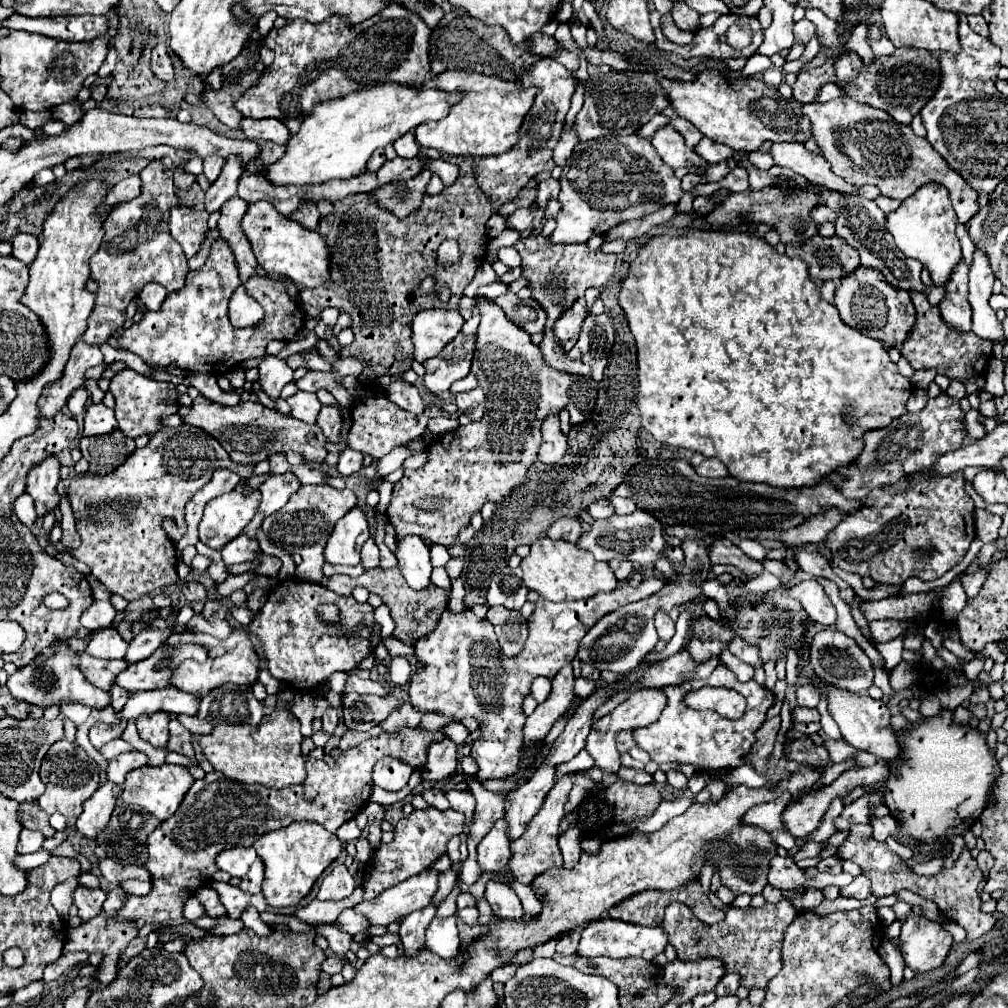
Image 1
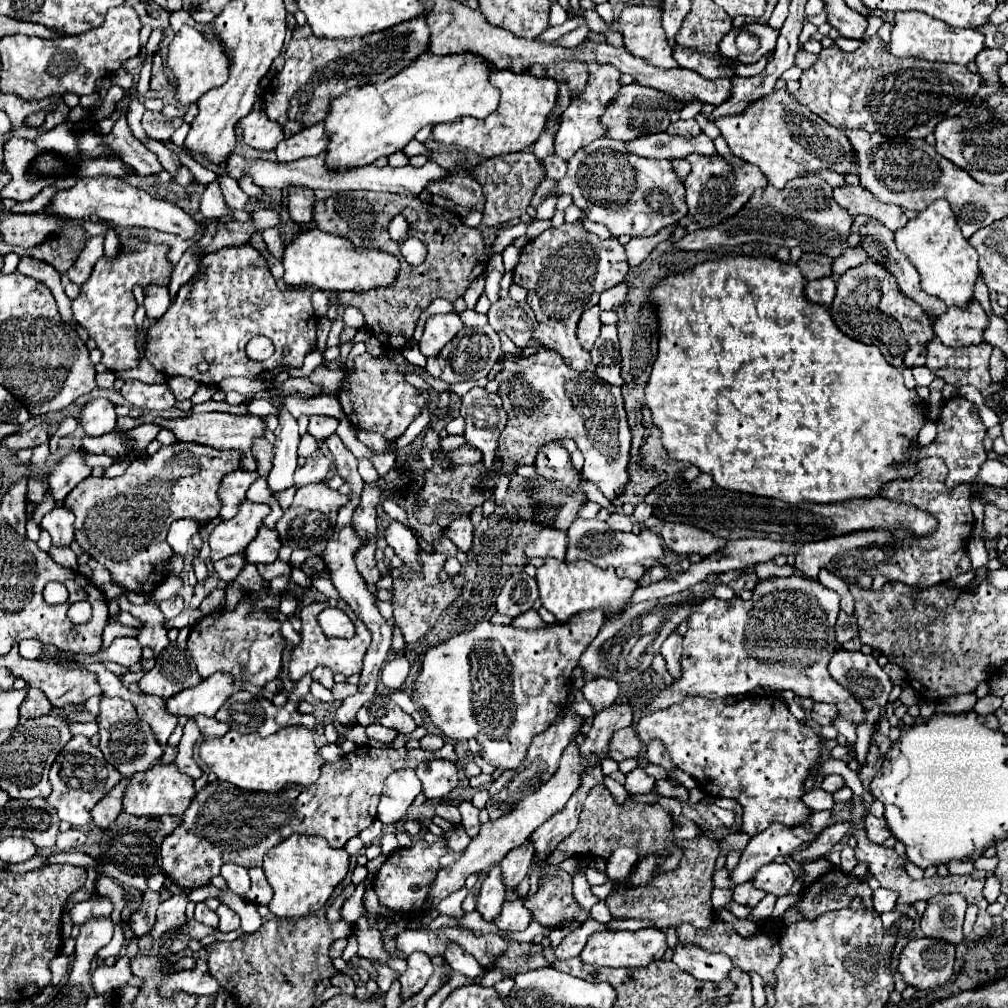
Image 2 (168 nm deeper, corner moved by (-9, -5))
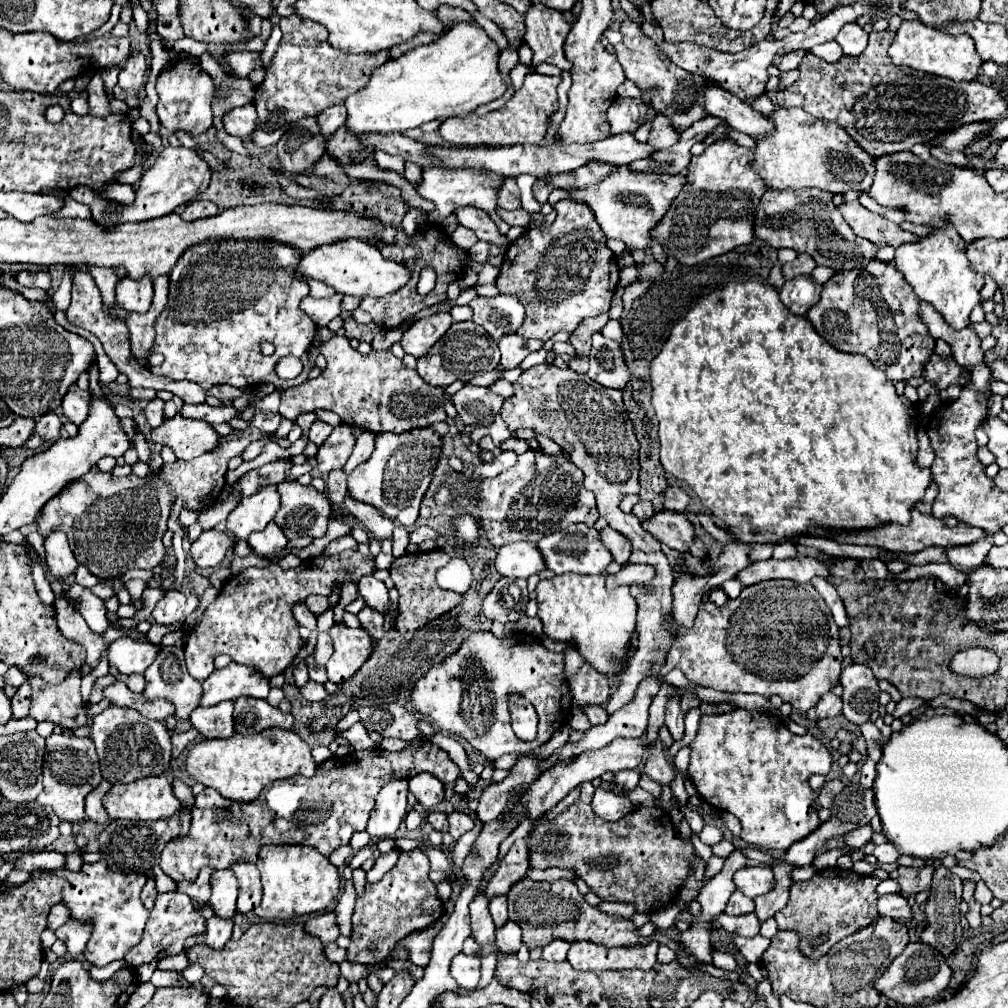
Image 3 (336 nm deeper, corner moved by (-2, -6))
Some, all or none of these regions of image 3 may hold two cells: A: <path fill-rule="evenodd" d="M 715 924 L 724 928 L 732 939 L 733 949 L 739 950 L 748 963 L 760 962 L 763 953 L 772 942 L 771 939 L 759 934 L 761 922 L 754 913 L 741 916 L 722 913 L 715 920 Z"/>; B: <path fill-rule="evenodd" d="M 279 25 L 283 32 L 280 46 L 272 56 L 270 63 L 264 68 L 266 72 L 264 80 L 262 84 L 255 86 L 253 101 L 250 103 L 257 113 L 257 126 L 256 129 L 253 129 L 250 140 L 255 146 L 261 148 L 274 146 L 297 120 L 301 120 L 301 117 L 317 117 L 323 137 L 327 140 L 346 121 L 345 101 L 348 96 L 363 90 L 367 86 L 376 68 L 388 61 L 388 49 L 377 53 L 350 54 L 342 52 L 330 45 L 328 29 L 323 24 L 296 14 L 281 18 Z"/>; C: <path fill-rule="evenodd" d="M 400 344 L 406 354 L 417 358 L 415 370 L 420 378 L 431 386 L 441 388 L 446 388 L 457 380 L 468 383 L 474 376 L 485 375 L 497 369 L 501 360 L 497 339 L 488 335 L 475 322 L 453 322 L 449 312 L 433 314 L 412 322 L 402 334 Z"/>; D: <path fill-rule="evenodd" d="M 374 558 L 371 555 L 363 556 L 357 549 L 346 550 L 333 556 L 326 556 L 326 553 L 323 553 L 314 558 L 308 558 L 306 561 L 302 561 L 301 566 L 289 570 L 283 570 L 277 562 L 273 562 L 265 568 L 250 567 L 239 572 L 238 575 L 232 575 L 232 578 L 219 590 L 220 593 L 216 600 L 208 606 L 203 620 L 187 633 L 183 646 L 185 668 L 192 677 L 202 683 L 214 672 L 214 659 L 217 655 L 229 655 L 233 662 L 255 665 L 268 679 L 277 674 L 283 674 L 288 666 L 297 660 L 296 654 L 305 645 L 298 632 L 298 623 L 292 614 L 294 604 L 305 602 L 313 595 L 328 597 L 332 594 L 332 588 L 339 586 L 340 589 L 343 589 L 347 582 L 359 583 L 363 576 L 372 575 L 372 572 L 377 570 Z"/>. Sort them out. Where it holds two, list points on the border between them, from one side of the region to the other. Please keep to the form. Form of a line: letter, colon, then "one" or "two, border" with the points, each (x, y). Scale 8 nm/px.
A: two, border (758, 934), (751, 937), (744, 935), (730, 936)
B: two, border (344, 103), (328, 105), (317, 117)
C: two, border (453, 322), (436, 343), (417, 358)
D: one

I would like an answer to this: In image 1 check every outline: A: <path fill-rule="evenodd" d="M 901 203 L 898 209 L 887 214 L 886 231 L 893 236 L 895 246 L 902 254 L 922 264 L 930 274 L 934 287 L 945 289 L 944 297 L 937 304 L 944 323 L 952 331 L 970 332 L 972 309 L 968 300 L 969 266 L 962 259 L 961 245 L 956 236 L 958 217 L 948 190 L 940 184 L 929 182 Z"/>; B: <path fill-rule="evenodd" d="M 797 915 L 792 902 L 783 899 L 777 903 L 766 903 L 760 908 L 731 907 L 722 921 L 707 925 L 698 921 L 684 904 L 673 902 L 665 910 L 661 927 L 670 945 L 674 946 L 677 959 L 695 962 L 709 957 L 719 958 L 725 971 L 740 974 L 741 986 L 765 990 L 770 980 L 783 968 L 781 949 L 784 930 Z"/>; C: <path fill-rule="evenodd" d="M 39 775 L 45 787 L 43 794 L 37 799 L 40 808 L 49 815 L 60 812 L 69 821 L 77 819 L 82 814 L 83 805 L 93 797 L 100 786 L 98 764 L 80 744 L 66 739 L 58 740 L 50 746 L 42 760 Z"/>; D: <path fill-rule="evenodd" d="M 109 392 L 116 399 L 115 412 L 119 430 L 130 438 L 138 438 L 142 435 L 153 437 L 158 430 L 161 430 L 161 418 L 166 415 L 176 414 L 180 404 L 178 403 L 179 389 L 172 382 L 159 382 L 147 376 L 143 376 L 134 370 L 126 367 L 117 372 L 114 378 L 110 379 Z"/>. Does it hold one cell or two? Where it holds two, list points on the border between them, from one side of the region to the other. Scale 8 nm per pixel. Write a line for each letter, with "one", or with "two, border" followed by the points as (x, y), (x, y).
A: two, border (962, 259), (953, 268), (944, 288)
B: one
C: one
D: one

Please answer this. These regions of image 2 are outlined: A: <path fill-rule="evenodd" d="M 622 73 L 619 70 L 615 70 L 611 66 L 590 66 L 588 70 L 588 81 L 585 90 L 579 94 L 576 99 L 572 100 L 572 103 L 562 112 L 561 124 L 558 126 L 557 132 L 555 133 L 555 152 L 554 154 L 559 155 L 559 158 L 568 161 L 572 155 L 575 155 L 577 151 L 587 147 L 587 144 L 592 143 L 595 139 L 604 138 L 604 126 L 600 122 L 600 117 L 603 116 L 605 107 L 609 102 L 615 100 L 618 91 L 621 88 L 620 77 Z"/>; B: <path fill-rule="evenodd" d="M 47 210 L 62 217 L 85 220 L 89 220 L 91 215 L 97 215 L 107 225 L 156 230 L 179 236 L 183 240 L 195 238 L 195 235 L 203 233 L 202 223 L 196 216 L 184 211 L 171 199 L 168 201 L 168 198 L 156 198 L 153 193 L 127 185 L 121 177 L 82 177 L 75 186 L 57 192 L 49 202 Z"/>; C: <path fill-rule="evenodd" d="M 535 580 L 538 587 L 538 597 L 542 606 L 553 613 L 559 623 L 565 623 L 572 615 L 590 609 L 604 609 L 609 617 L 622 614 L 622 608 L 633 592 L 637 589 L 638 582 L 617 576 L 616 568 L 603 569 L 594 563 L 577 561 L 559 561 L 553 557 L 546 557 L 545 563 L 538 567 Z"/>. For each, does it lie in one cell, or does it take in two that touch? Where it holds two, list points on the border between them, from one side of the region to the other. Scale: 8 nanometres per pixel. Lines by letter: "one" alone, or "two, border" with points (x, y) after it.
A: one
B: one
C: one

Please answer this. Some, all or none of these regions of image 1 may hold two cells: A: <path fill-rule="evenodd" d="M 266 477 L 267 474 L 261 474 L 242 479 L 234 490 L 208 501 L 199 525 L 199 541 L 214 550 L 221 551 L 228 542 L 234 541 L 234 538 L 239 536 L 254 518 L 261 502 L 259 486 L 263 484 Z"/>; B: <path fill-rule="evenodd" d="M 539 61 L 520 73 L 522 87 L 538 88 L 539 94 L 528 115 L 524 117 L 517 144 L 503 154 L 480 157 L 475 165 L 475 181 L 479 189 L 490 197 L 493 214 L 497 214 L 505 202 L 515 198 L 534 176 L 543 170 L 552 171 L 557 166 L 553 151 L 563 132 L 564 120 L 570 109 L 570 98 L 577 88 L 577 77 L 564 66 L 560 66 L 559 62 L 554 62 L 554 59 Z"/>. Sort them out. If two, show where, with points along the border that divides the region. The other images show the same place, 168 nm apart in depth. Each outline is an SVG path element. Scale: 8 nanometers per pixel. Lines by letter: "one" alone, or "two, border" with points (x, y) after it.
A: one
B: one

